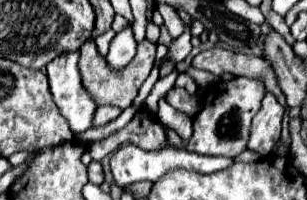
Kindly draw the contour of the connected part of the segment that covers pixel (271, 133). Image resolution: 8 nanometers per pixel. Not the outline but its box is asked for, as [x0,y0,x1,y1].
[249,91,285,157]

